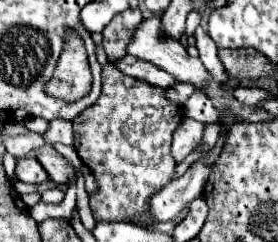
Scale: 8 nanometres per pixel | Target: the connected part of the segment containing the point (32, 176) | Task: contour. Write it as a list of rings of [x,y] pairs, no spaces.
[[[24,157],[24,159],[18,159],[16,161],[16,177],[18,181],[24,181],[24,183],[44,183],[48,179],[44,167],[38,163],[36,157]]]

